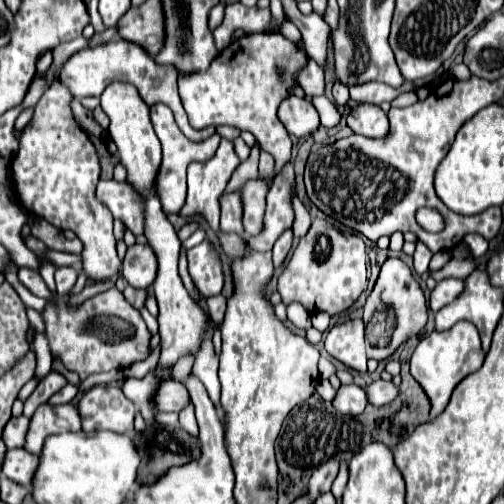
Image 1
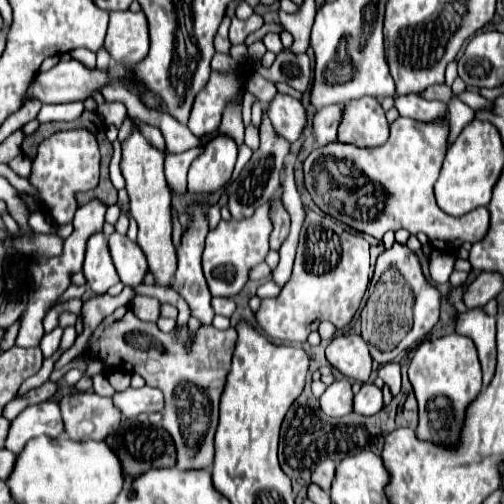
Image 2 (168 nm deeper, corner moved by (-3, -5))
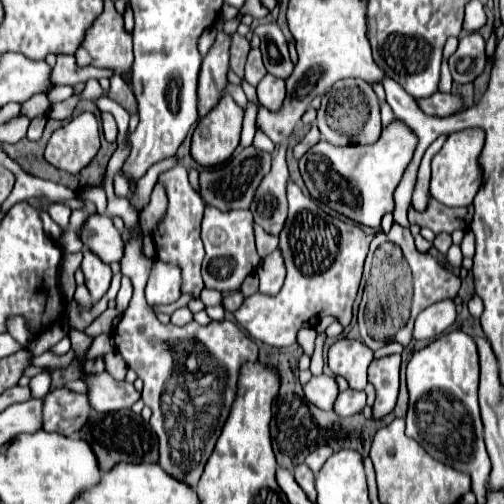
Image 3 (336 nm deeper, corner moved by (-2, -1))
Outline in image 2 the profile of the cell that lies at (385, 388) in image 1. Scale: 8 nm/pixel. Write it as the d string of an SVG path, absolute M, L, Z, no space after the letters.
M363 383L359 393L353 397L353 413L359 415L375 415L381 411L381 389L373 383Z

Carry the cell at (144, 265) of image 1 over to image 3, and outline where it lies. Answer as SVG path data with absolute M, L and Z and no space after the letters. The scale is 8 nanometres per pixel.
M90 215L82 227L82 243L92 249L104 263L120 263L124 257L124 241L108 215Z

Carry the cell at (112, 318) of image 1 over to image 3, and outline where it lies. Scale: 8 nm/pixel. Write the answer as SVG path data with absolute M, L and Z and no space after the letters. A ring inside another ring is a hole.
M134 279L132 285L134 297L114 329L114 343L128 367L144 381L144 403L152 409L150 425L160 441L160 467L194 487L230 413L238 369L242 363L258 359L258 347L232 321L210 321L208 325L190 321L184 327L162 325L144 299L146 281ZM210 359L220 363L220 373L202 367L202 361L210 363Z

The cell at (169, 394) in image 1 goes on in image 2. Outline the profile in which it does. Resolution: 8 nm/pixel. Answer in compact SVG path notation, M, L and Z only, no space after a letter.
M141 387L141 389L125 389L117 391L113 395L113 405L121 411L123 417L137 417L139 413L155 413L163 411L163 395L161 391L153 387Z

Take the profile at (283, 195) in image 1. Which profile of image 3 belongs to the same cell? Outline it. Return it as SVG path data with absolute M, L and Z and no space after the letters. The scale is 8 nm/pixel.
M206 207L202 221L202 241L206 247L202 277L208 289L216 289L220 293L236 291L260 263L260 257L256 253L254 219L250 211L220 211L216 207Z

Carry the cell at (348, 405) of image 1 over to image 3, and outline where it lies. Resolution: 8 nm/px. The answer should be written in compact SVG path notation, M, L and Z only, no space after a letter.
M320 375L320 377L312 377L310 383L304 385L304 395L306 399L324 409L324 411L332 411L332 403L336 401L336 395L338 395L338 383L334 377L328 377L328 375Z

